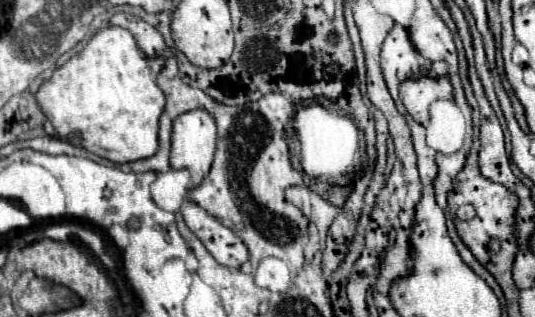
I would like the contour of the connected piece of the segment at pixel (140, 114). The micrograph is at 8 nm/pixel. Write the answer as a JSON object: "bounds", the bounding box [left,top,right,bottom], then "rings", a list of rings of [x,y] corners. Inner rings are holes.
{"bounds":[36,26,166,164],"rings":[[[110,26],[96,32],[82,52],[54,70],[52,78],[46,80],[36,92],[36,100],[56,128],[58,136],[76,136],[88,152],[108,158],[116,164],[150,158],[158,150],[158,120],[164,112],[166,96],[150,72],[146,54],[138,48],[134,36],[126,28]]]}

